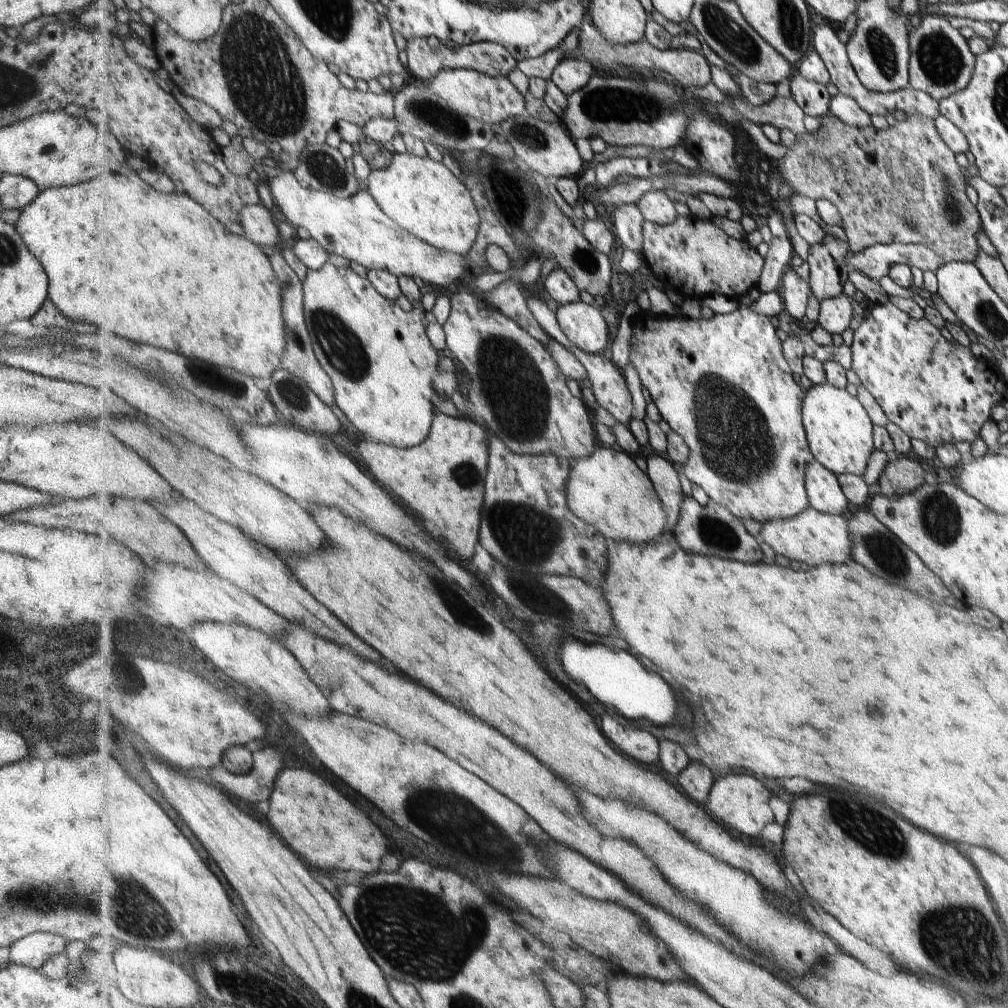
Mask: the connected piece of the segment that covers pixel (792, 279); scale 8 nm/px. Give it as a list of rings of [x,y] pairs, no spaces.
[[[787,268],[780,288],[787,319],[799,324],[800,319],[807,312],[807,302],[809,302],[811,292],[810,281],[803,280],[797,272]]]

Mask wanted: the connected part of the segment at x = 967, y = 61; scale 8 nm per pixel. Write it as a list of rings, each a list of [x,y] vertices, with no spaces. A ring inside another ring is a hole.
[[[925,14],[920,25],[910,32],[910,84],[940,101],[965,89],[973,76],[974,55],[969,43],[952,28],[943,14]]]

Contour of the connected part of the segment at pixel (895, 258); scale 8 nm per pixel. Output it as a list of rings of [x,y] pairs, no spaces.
[[[879,243],[855,255],[853,266],[876,281],[889,276],[890,270],[898,264],[916,266],[922,271],[930,270],[933,273],[945,264],[944,258],[936,250],[924,244]]]

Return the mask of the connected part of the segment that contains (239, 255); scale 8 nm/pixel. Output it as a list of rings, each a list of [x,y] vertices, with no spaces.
[[[115,174],[115,178],[99,176],[99,178],[91,178],[75,186],[53,187],[38,192],[37,196],[20,210],[19,218],[13,226],[23,244],[27,244],[27,250],[44,268],[48,278],[46,297],[65,318],[101,326],[101,332],[109,332],[109,326],[111,326],[111,332],[121,338],[143,342],[143,344],[153,344],[165,350],[185,354],[189,358],[191,356],[209,356],[201,360],[213,366],[235,368],[255,378],[271,379],[271,374],[281,366],[281,356],[285,354],[285,346],[287,346],[287,324],[285,324],[285,314],[283,314],[283,286],[277,282],[277,275],[267,250],[245,235],[229,232],[220,220],[217,220],[210,211],[207,212],[202,203],[192,196],[177,192],[161,194],[159,190],[143,182],[139,174],[127,174],[127,176]]]

